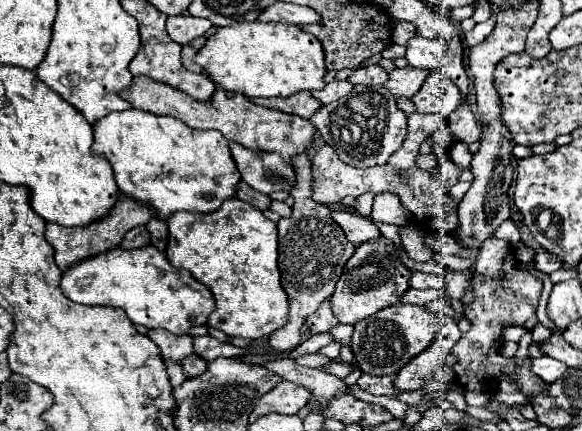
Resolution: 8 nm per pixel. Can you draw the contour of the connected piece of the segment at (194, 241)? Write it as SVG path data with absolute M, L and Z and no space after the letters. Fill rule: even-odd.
M233 197L229 201L223 201L223 205L213 213L173 213L173 217L169 219L169 245L165 255L173 267L187 269L215 295L215 311L209 315L211 327L221 329L231 337L259 339L285 325L289 299L281 285L281 273L277 265L277 227L253 205Z

